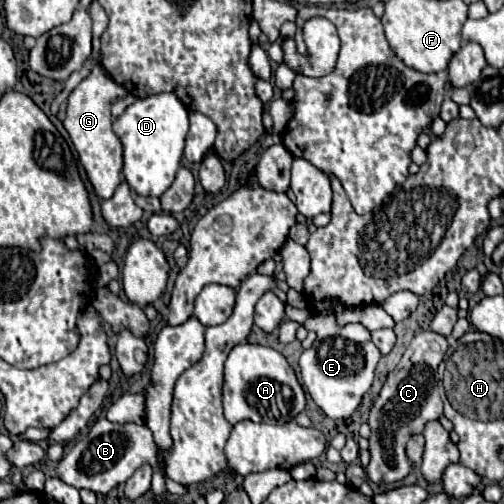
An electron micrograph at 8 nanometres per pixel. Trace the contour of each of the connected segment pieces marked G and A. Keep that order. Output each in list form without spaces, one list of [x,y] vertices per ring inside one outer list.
[[[92,40],[92,56],[97,62],[93,72],[69,94],[67,102],[67,116],[63,120],[65,130],[71,136],[71,142],[75,150],[79,152],[79,162],[83,164],[89,182],[93,184],[95,194],[101,200],[109,200],[117,186],[121,184],[121,172],[123,172],[123,146],[117,134],[111,130],[111,100],[117,96],[127,96],[127,90],[113,82],[113,78],[107,74],[107,70],[101,66],[101,42]]]
[[[239,344],[229,352],[229,358],[225,362],[223,408],[225,418],[231,424],[237,424],[241,420],[287,424],[305,410],[305,392],[295,376],[295,370],[283,354],[269,346]]]

